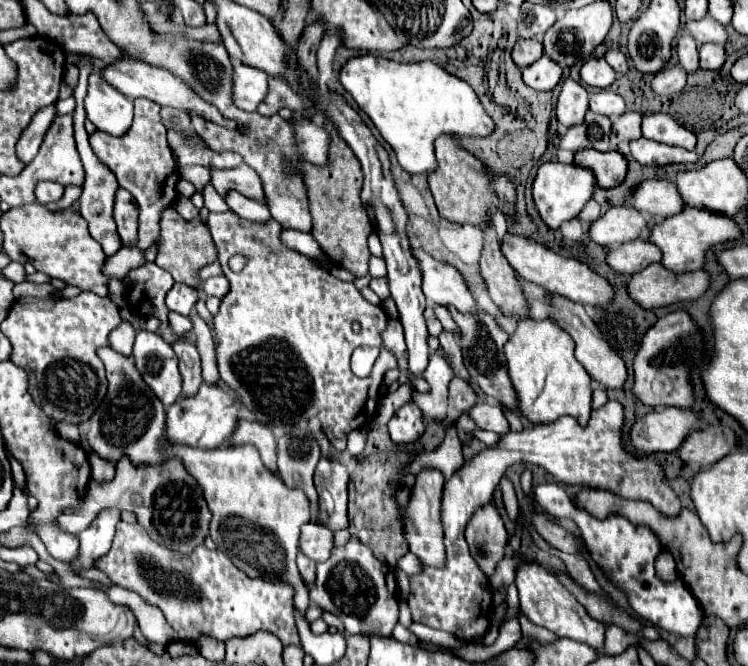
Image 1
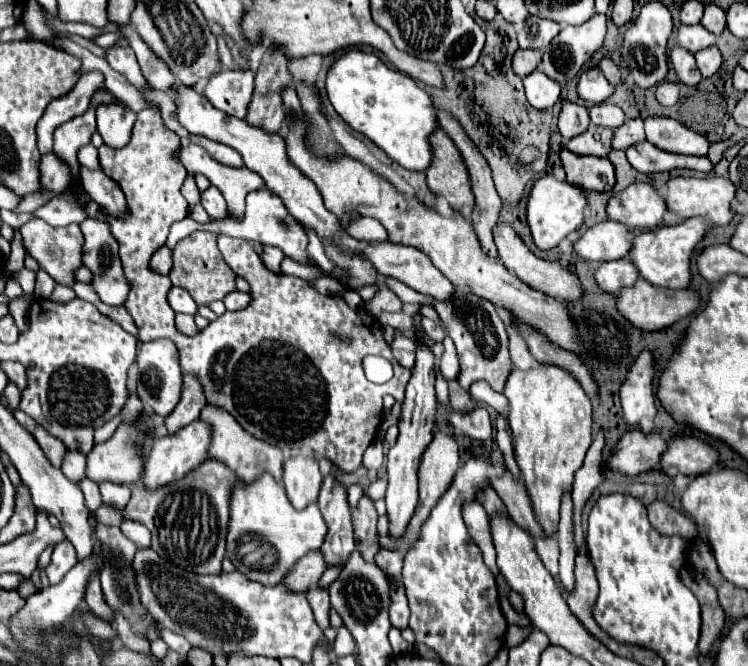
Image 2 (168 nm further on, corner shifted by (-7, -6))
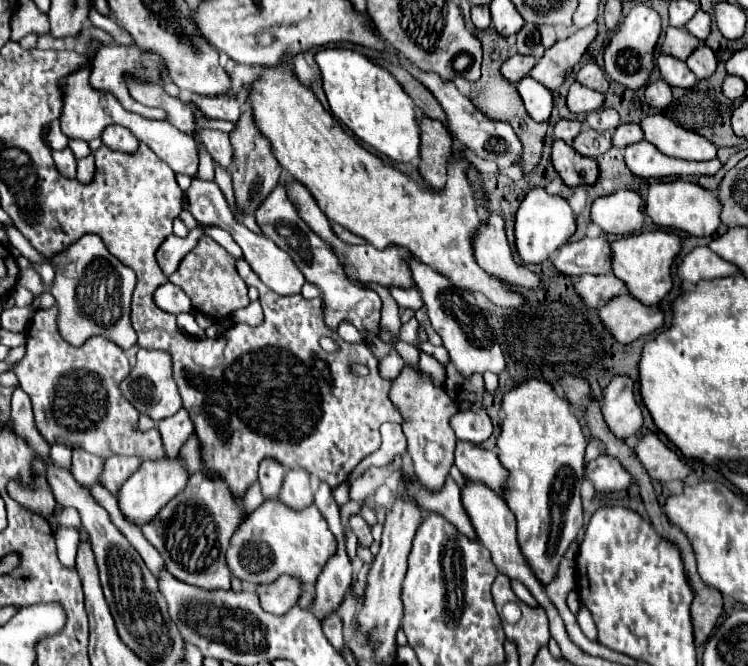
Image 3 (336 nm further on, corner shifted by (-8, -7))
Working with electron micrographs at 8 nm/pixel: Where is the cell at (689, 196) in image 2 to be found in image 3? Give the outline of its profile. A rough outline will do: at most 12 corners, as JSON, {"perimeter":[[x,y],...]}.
{"perimeter":[[683,180],[649,186],[657,226],[711,236],[721,200]]}

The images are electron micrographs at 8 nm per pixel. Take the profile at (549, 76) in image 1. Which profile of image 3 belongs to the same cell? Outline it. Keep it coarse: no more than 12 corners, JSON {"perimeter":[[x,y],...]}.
{"perimeter":[[531,76],[517,90],[529,116],[547,122],[553,110],[553,94]]}

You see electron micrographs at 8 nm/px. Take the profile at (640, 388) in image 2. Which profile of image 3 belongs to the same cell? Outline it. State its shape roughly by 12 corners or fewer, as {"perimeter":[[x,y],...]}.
{"perimeter":[[629,376],[605,388],[607,426],[629,438],[643,426],[643,412]]}

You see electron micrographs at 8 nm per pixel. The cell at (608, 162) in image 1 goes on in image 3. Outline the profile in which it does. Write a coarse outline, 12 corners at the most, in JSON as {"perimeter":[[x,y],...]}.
{"perimeter":[[553,142],[553,166],[571,188],[599,178],[593,158]]}

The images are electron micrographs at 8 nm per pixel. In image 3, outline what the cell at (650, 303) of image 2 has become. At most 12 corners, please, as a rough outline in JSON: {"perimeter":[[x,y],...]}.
{"perimeter":[[629,292],[599,316],[621,344],[659,330],[665,314]]}

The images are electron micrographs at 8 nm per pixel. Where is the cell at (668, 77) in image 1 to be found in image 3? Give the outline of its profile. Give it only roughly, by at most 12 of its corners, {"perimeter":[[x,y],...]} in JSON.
{"perimeter":[[663,80],[647,84],[645,100],[653,108],[673,102],[671,86]]}

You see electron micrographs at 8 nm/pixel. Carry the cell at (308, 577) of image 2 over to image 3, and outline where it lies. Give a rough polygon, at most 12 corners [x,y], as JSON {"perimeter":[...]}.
{"perimeter":[[295,576],[257,586],[267,612],[285,614],[299,602],[303,584]]}

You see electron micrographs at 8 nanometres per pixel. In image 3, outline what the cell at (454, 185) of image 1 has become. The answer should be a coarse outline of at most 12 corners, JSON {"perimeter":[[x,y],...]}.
{"perimeter":[[421,118],[419,174],[433,190],[447,184],[453,138]]}

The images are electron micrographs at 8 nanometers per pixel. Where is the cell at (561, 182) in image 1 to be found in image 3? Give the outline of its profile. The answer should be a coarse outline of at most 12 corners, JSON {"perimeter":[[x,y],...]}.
{"perimeter":[[533,188],[515,218],[517,252],[541,264],[575,234],[569,202]]}

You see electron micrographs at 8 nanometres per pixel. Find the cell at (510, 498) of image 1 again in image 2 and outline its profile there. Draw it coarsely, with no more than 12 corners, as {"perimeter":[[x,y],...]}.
{"perimeter":[[496,419],[496,441],[508,470],[520,477],[511,439],[506,432],[507,420]]}

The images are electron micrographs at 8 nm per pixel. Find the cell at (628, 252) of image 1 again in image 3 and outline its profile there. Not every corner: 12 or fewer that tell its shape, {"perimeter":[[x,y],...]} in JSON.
{"perimeter":[[585,274],[575,288],[585,304],[601,308],[627,292],[615,274]]}

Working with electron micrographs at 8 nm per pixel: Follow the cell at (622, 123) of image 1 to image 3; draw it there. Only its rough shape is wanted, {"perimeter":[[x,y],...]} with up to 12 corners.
{"perimeter":[[621,124],[613,132],[613,146],[641,142],[639,124]]}

